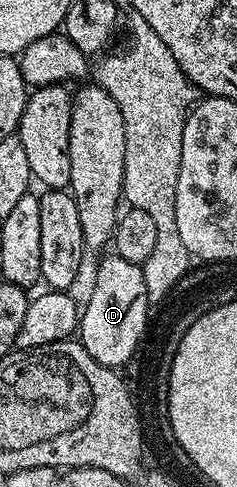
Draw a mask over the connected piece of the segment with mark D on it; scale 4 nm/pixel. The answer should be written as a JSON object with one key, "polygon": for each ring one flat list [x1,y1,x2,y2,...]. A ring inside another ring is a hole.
{"polygon":[[117,257,109,258,99,265,90,300,81,308,80,342,100,365,122,369,135,358,134,350,146,331,146,314,152,311,152,305,144,289,141,266]]}

